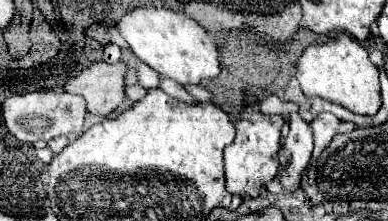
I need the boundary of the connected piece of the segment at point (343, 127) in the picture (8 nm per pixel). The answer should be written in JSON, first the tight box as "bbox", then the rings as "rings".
{"bbox":[311,113,356,159],"rings":[[[333,113],[319,115],[315,121],[311,121],[311,129],[313,129],[313,139],[315,139],[315,149],[313,149],[313,159],[319,157],[319,153],[333,141],[333,137],[337,133],[348,133],[356,128],[354,123],[341,121],[337,119]]]}

